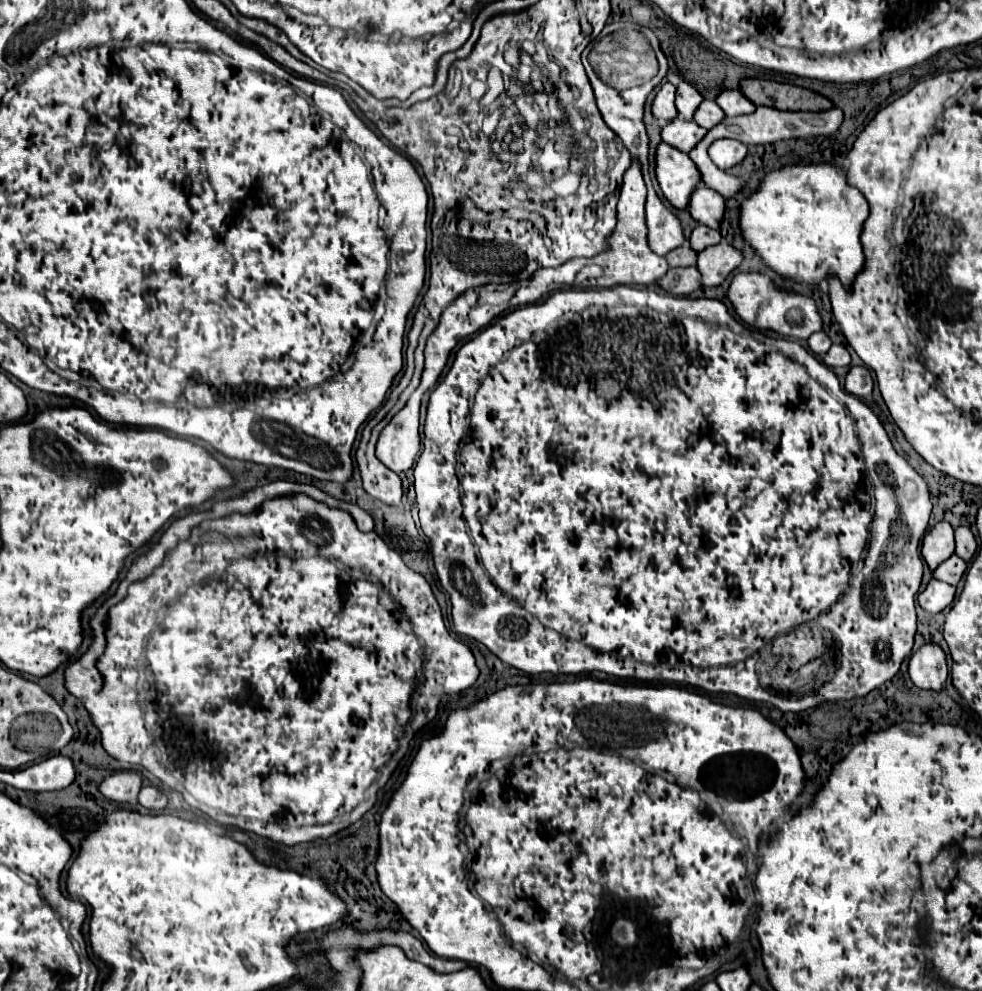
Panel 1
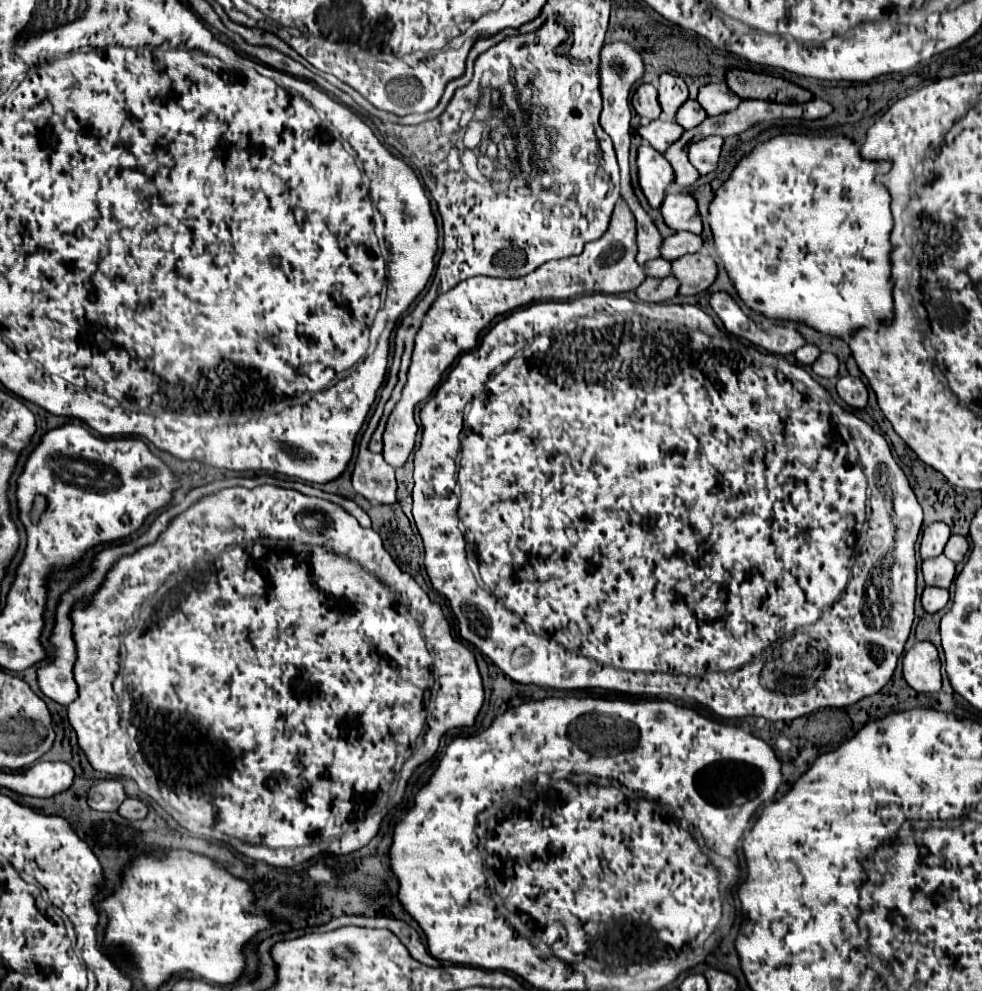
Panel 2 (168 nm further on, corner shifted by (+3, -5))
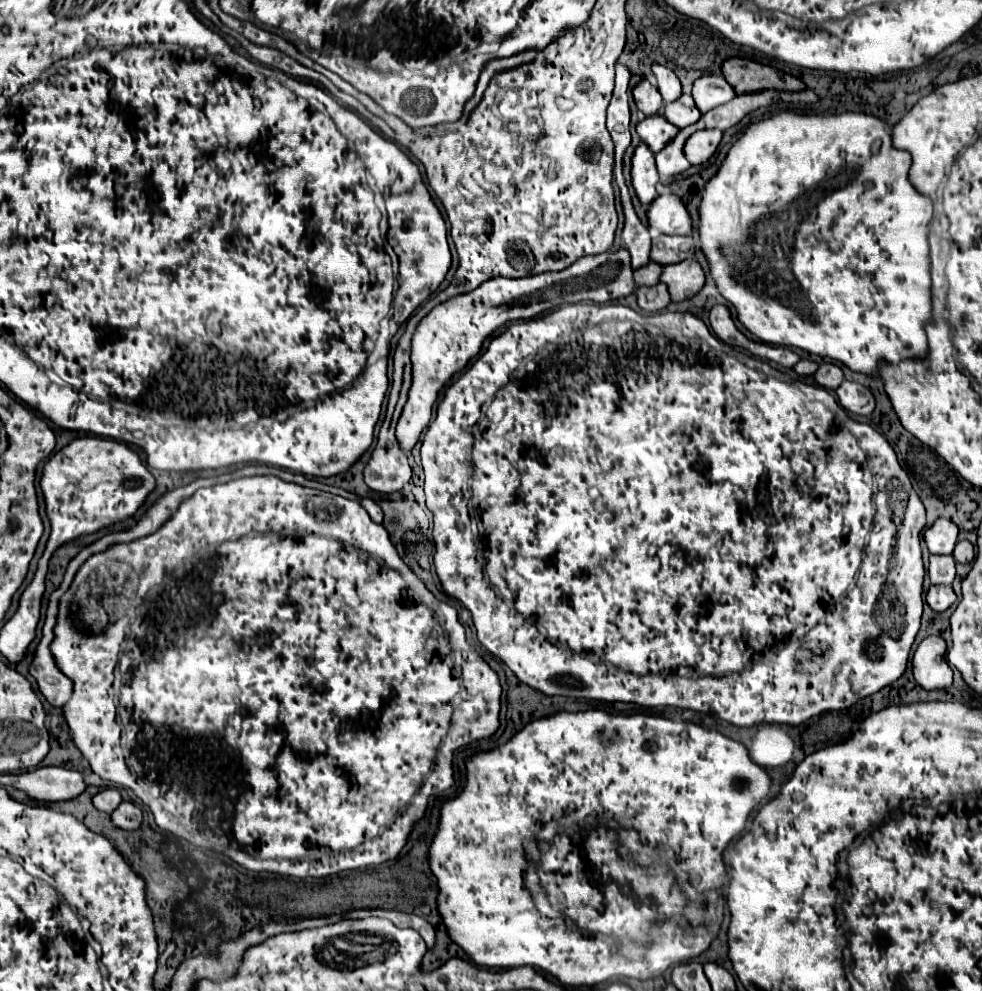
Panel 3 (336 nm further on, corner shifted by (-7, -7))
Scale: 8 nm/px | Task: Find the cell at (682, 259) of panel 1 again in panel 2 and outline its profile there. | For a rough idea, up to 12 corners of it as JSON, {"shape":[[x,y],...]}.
{"shape":[[654,258],[644,264],[646,276],[670,276],[670,262]]}

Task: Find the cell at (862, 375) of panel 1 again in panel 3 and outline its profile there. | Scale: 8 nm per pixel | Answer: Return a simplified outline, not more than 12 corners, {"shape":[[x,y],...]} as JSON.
{"shape":[[856,382],[836,390],[840,404],[854,414],[868,416],[874,396]]}

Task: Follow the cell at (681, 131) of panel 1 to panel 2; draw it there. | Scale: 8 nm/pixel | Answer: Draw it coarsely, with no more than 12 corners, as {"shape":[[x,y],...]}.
{"shape":[[652,120],[638,134],[658,152],[682,136],[676,122]]}

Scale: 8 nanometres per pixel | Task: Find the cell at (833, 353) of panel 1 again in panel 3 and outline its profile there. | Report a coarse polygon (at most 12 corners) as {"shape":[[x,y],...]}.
{"shape":[[822,362],[814,380],[828,390],[844,382],[842,368],[834,362]]}

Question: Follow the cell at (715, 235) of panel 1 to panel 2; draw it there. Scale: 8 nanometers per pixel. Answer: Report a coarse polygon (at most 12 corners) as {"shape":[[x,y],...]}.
{"shape":[[676,232],[662,240],[660,256],[676,260],[686,252],[698,252],[702,238]]}

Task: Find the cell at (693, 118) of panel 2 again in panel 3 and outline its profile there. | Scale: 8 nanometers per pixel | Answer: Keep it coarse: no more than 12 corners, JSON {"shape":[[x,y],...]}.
{"shape":[[684,94],[666,104],[664,116],[678,128],[702,118],[694,98]]}

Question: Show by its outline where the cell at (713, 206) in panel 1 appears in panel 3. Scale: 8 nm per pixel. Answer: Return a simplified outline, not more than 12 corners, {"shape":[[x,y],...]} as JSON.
{"shape":[[664,192],[648,208],[650,228],[660,234],[692,234],[682,198]]}

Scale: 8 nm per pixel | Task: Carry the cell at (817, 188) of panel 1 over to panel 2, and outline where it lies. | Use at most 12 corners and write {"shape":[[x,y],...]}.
{"shape":[[758,142],[708,206],[750,310],[894,316],[888,162]]}

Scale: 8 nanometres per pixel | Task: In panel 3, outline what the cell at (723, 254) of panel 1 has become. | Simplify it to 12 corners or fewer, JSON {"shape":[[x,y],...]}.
{"shape":[[694,258],[664,266],[662,282],[682,302],[702,290],[706,274]]}

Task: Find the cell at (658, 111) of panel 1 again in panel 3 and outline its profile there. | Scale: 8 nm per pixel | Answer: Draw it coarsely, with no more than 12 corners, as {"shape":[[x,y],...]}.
{"shape":[[642,80],[634,102],[646,116],[660,114],[664,102],[656,86]]}

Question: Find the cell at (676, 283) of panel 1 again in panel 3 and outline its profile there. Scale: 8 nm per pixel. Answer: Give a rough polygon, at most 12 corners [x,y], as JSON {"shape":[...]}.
{"shape":[[666,284],[640,286],[638,306],[646,312],[664,310],[672,298]]}

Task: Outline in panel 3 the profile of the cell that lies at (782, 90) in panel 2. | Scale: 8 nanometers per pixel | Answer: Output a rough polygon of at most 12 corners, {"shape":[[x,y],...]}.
{"shape":[[746,58],[722,64],[736,94],[802,92],[806,84]]}

